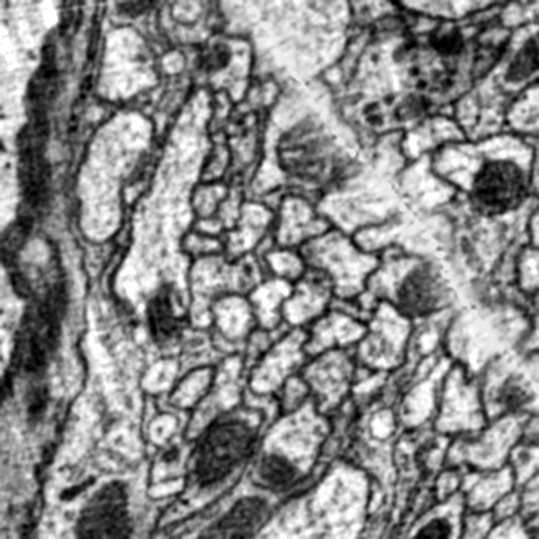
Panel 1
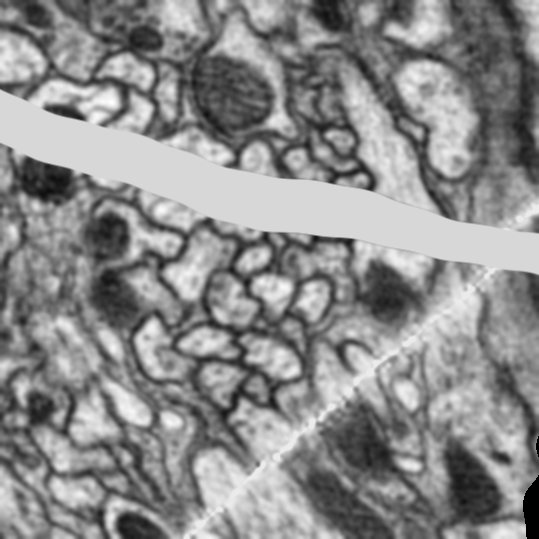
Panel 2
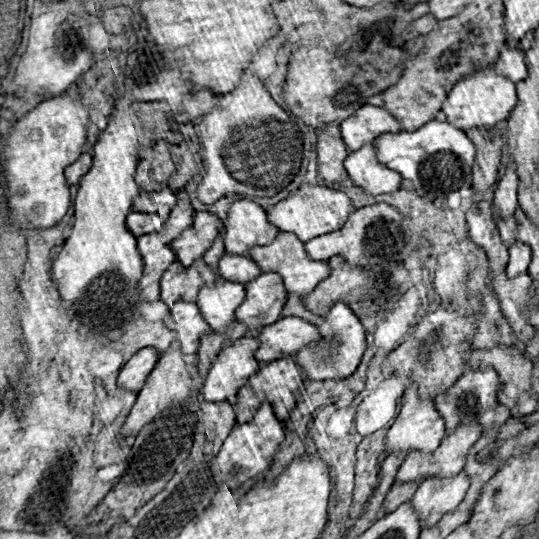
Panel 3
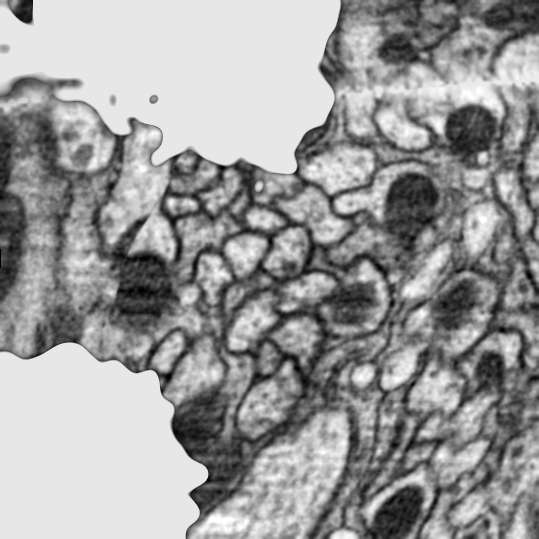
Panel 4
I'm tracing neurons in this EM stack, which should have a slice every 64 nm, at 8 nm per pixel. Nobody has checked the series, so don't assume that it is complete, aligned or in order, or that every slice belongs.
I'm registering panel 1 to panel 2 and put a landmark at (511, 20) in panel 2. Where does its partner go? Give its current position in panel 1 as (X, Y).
(30, 91)

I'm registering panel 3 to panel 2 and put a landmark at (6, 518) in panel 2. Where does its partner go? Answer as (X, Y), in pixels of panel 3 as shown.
(513, 511)

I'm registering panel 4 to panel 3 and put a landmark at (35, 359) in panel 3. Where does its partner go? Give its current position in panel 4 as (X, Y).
(77, 303)

